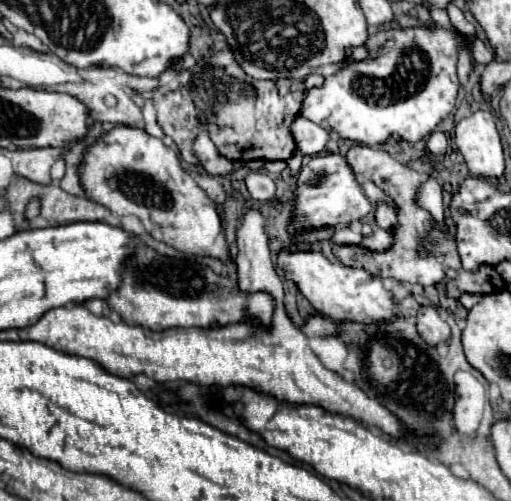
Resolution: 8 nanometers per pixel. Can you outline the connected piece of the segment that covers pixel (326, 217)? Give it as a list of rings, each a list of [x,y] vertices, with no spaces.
[[[313,155],[311,161],[301,167],[297,175],[297,191],[293,203],[293,215],[289,221],[289,235],[299,235],[303,231],[337,227],[341,223],[361,221],[365,215],[373,213],[375,205],[363,193],[361,183],[357,181],[353,169],[345,161],[343,155]]]

